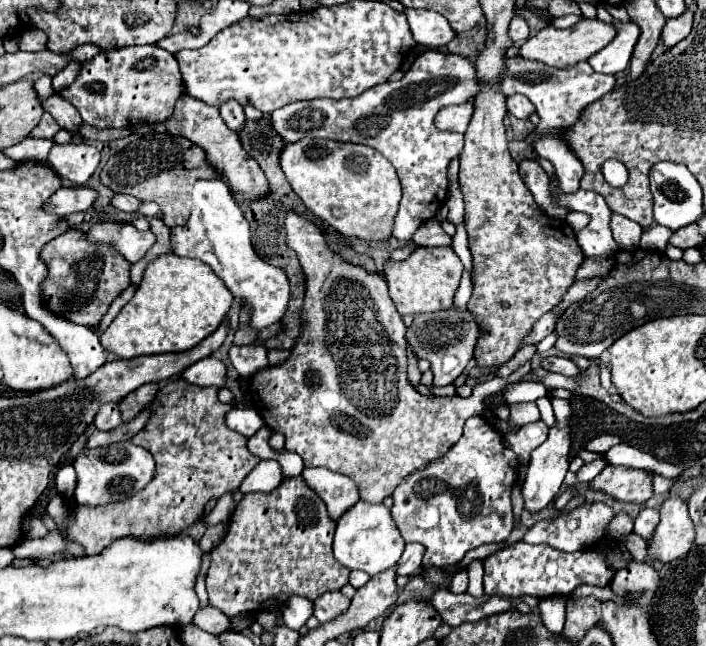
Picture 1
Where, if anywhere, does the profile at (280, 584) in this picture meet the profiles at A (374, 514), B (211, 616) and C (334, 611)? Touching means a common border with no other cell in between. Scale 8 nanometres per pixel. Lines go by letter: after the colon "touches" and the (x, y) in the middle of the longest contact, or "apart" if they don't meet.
A: touches (333, 552)
B: touches (220, 610)
C: touches (326, 593)

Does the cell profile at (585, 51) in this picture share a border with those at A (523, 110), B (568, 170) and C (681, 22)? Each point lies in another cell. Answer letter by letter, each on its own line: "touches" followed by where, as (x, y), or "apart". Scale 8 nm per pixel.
A: apart
B: touches (549, 64)
C: apart

